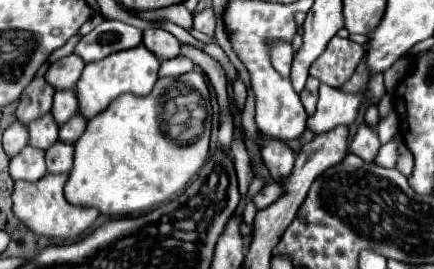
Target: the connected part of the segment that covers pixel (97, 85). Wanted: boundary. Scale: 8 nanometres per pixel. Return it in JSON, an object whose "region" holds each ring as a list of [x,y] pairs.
{"region":[[[143,44],[131,50],[109,54],[107,58],[97,60],[97,62],[89,62],[75,88],[77,98],[79,98],[79,112],[85,114],[85,118],[93,118],[99,112],[103,112],[117,96],[125,92],[131,92],[135,96],[147,96],[157,82],[159,64],[161,62],[157,60],[157,56],[151,50],[147,50]]]}

